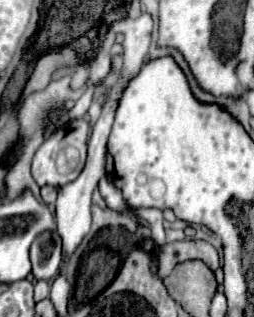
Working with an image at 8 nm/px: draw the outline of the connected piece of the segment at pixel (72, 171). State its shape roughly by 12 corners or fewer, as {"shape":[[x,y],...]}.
{"shape":[[69,121],[35,153],[39,187],[77,179],[89,123]]}

